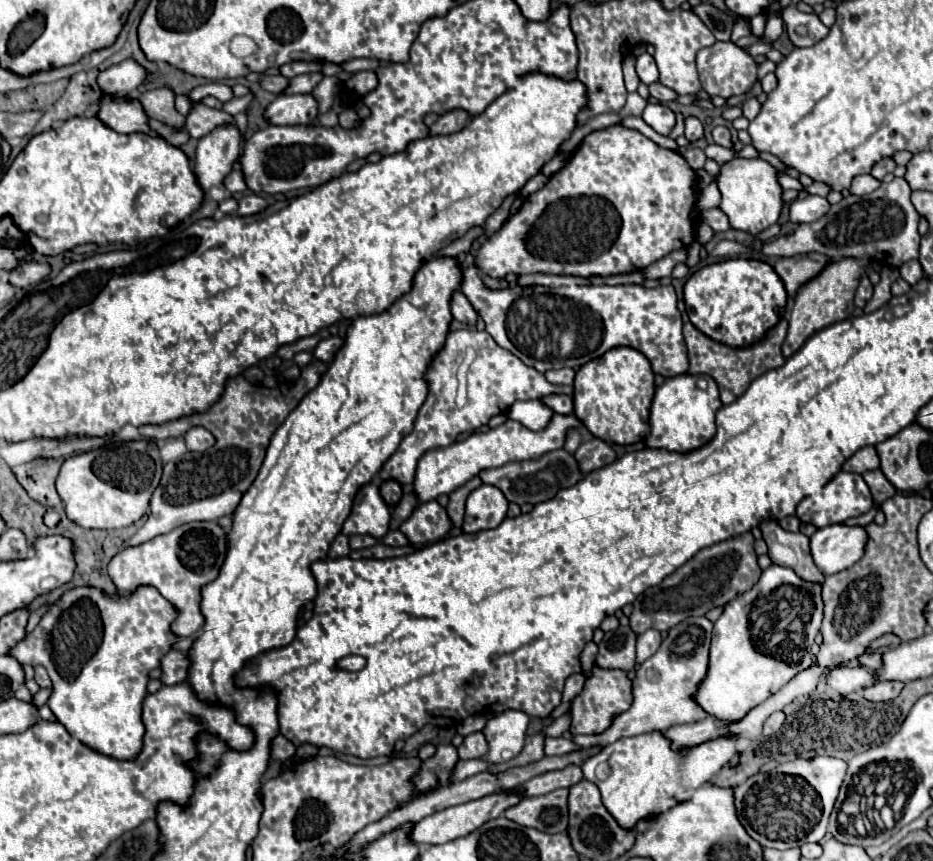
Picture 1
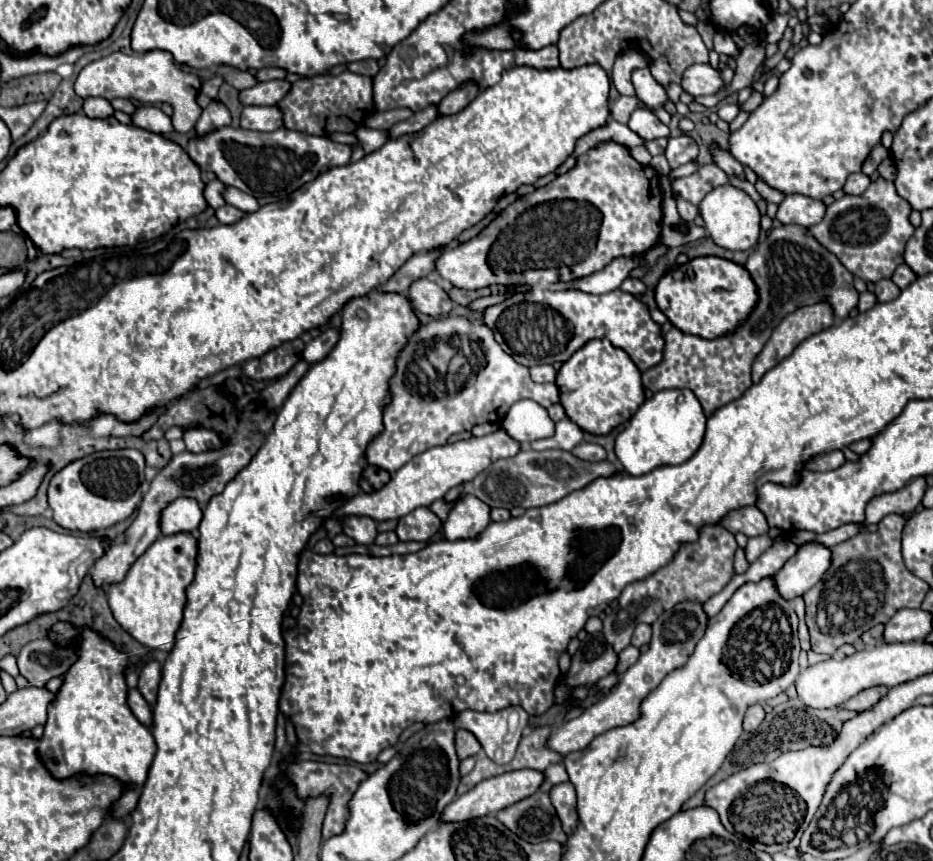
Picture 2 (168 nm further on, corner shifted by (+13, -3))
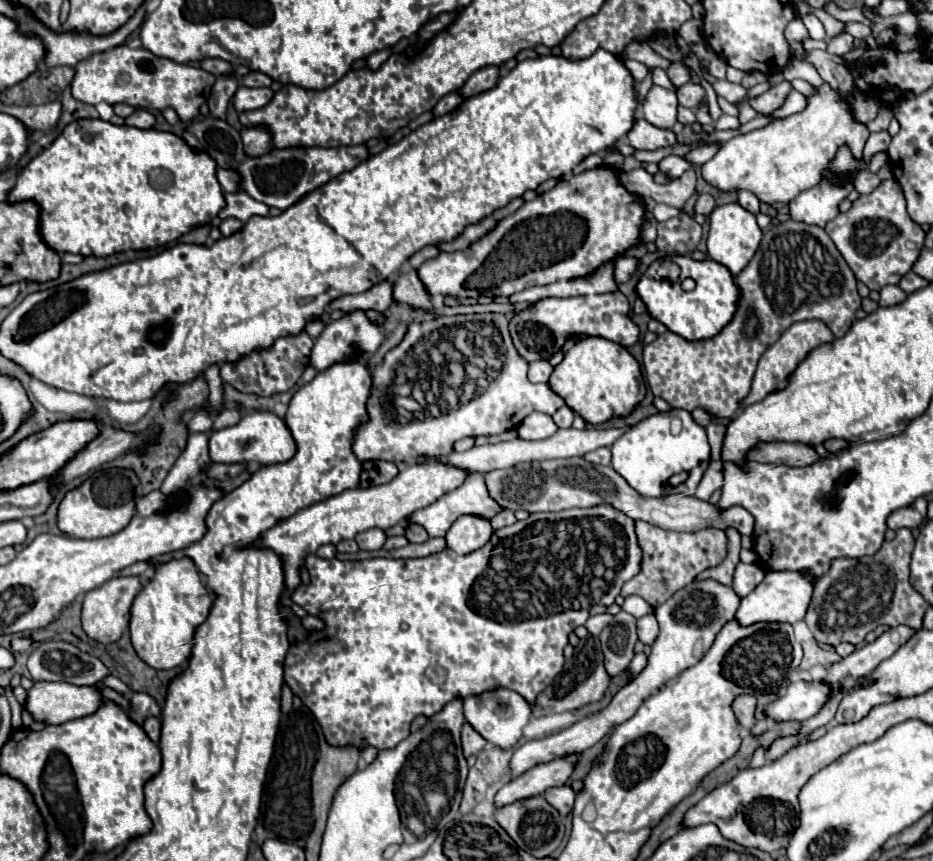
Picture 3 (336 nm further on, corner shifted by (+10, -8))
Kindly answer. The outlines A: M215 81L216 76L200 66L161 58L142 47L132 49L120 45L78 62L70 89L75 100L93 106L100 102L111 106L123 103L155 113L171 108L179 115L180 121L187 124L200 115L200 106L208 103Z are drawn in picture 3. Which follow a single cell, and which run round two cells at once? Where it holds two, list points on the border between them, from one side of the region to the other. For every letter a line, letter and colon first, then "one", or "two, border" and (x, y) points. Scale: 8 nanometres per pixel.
A: one

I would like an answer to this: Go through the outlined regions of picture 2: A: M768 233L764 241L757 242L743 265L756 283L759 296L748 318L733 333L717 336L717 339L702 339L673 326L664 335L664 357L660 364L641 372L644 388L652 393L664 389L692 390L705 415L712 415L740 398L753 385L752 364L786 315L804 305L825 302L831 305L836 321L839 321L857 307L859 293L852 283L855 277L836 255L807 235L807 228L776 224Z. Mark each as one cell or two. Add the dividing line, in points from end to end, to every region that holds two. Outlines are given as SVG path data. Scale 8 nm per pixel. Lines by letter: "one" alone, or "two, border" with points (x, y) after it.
A: one

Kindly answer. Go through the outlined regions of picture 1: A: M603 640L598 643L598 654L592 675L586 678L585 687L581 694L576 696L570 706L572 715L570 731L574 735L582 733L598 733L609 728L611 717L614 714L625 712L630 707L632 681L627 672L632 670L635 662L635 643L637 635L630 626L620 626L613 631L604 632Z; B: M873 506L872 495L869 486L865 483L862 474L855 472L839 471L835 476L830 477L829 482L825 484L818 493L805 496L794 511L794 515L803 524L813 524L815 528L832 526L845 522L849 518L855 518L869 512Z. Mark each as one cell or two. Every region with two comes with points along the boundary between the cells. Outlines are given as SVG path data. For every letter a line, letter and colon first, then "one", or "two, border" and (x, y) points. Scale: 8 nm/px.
A: two, border (595, 665), (603, 669), (618, 668), (626, 672)
B: one

